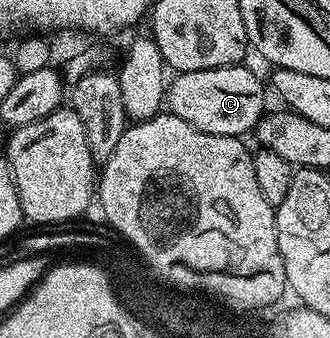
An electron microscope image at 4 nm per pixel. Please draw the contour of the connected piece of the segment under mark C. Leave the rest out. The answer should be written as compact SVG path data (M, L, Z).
M241 63L239 65L227 65L226 67L214 67L206 71L186 71L185 73L176 73L175 76L167 82L166 85L166 109L167 112L173 113L178 119L186 119L186 123L190 123L190 127L198 127L198 131L206 131L210 135L222 135L223 137L239 137L243 138L244 133L251 134L255 130L256 124L266 112L264 106L264 89L266 93L266 85L260 82L260 77L252 69L247 69L247 64Z

